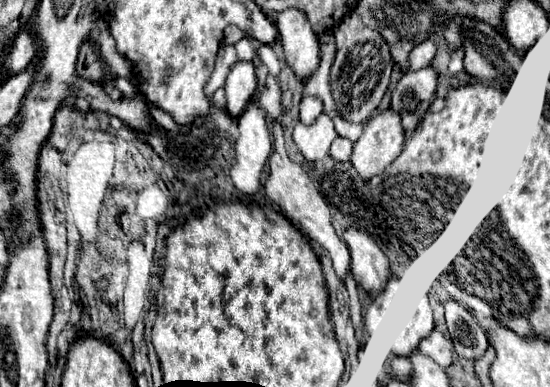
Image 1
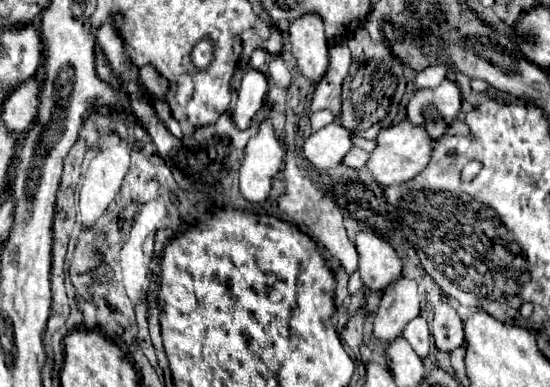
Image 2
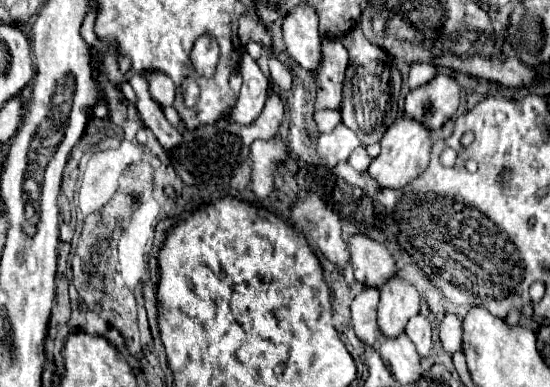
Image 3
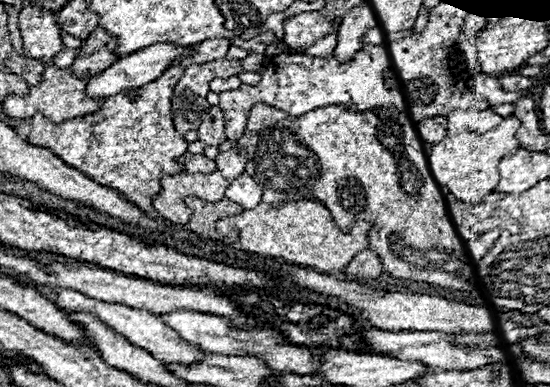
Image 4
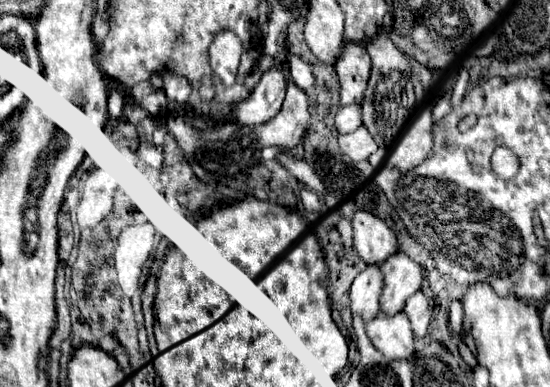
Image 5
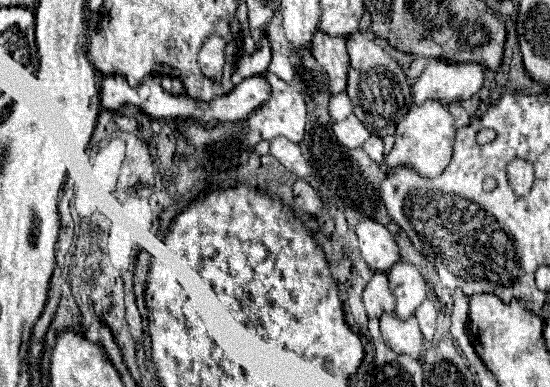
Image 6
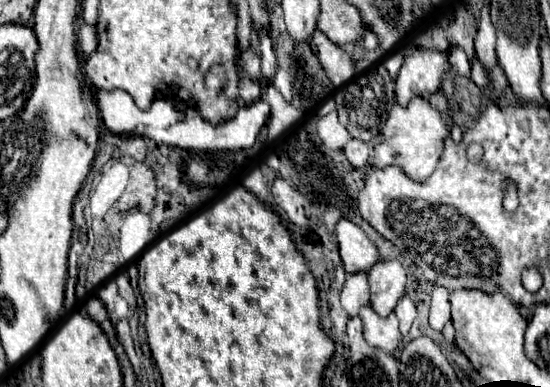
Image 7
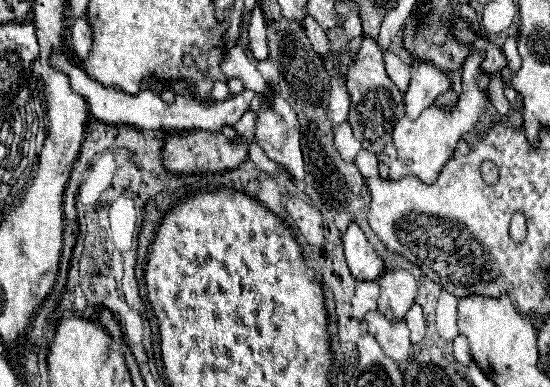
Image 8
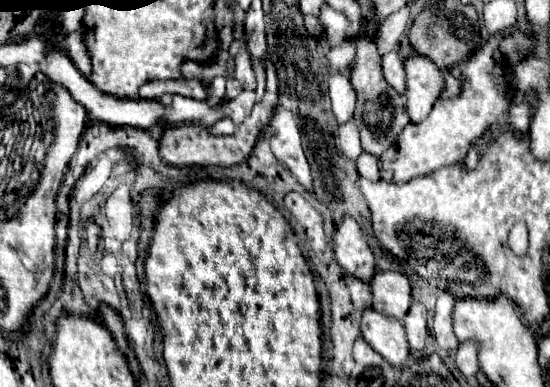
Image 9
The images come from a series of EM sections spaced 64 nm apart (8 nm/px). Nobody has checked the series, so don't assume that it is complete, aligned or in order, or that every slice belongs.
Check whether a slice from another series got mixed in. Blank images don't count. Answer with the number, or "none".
4

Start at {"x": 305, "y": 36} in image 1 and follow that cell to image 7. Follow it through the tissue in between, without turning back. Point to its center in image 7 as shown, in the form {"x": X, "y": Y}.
{"x": 301, "y": 10}

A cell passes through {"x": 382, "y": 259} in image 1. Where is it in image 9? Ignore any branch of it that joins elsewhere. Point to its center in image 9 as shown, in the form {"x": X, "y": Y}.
{"x": 351, "y": 252}

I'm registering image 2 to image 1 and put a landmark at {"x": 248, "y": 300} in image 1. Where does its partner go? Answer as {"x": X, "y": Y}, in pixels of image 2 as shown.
{"x": 255, "y": 306}

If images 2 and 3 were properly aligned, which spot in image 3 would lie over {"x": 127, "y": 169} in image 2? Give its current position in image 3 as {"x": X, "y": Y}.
{"x": 127, "y": 168}

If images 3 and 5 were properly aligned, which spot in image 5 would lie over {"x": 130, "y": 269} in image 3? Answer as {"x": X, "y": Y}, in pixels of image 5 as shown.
{"x": 130, "y": 285}

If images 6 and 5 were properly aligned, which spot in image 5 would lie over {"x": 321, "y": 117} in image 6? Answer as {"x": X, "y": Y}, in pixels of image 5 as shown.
{"x": 331, "y": 127}

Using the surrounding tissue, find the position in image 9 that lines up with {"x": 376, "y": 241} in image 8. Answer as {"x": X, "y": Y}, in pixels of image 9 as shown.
{"x": 371, "y": 240}

